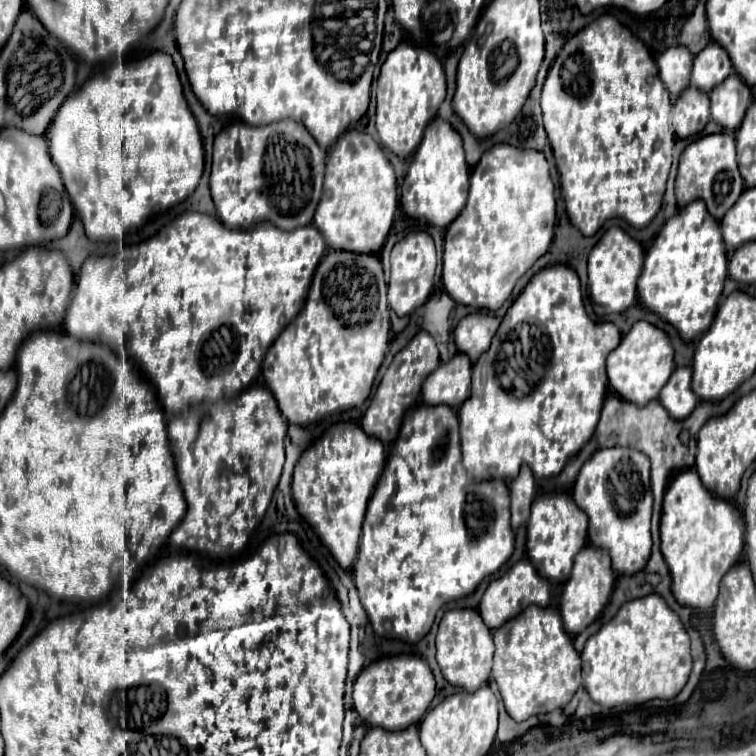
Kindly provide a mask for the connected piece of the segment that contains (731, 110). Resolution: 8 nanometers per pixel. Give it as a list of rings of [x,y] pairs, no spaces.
[[[729,75],[725,83],[711,91],[711,119],[727,129],[737,129],[751,103],[749,85],[737,75]]]

